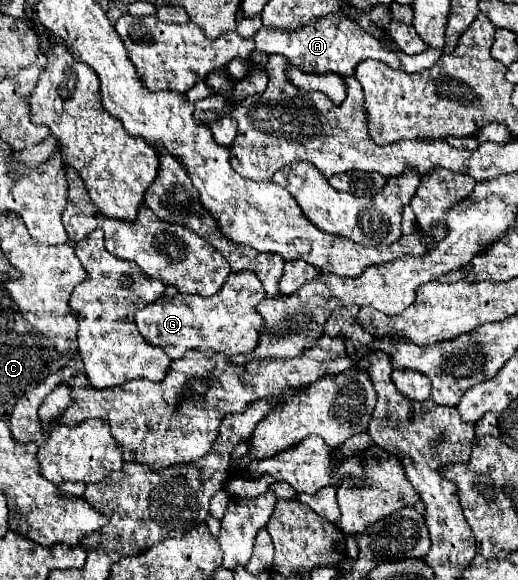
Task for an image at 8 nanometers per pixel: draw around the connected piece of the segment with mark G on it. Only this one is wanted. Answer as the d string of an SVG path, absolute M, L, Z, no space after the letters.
M249 272L229 274L223 288L211 298L199 294L175 294L173 298L161 298L145 308L137 310L135 324L141 336L167 352L171 360L183 358L187 350L199 350L207 356L225 354L249 354L257 346L257 334L263 326L263 318L257 314L257 304L265 298L265 290L259 278Z

